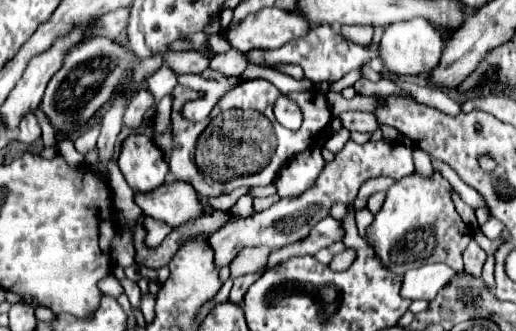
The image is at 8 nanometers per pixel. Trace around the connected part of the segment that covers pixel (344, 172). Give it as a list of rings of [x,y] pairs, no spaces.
[[[349,140],[345,144],[345,148],[341,152],[337,152],[331,162],[325,164],[323,172],[319,174],[319,178],[307,192],[303,192],[301,196],[293,196],[293,198],[281,198],[271,208],[267,208],[263,212],[253,212],[247,218],[237,218],[233,222],[227,222],[223,228],[213,232],[209,236],[209,242],[215,250],[215,264],[217,264],[217,268],[229,266],[229,262],[237,254],[237,244],[245,244],[245,246],[265,244],[271,250],[277,250],[281,246],[299,242],[309,234],[309,230],[319,220],[329,216],[329,208],[333,202],[351,204],[357,196],[359,186],[365,180],[377,178],[377,176],[389,176],[393,180],[401,180],[403,176],[411,174],[413,170],[415,170],[415,166],[413,166],[411,150],[399,142],[379,140],[375,144],[367,142],[367,144],[359,146],[353,140]]]

